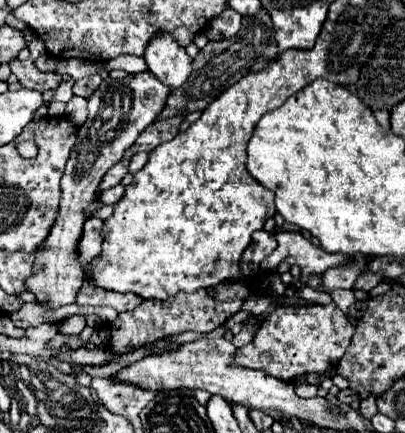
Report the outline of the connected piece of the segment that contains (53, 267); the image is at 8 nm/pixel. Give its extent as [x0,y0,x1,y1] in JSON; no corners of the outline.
[25,72,169,310]

